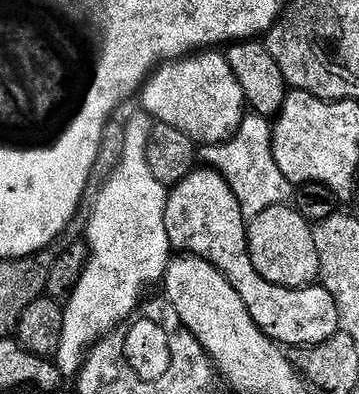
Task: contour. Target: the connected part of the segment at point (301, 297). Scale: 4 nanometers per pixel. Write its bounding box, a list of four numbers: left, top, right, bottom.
[166,167,341,347]

